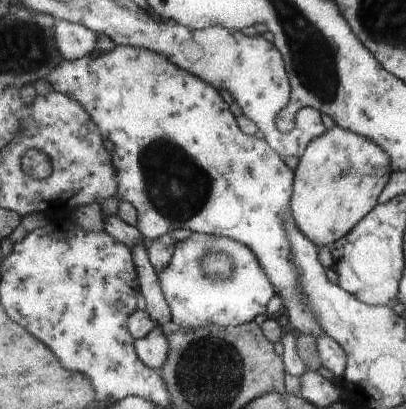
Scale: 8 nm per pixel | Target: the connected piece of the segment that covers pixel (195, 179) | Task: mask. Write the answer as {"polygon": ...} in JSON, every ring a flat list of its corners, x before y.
{"polygon":[[118,45,108,53,94,53,90,57,79,59,78,61,69,61,63,59,60,65,56,65,50,73,47,80,51,82,54,90,66,95,72,95,74,99,84,104,89,114,97,120,97,124,101,127,104,138,115,142,115,150,112,152,115,160,116,169,119,172,120,180,120,198,132,202,138,208,138,216,140,219,139,230,145,236,147,241,155,241,165,237,169,232,175,230,190,230,193,233,205,233,208,235,221,235,229,237,250,246,260,258,262,265,268,272,269,278,276,286,277,296,281,297,282,304,286,310,285,325,288,328,299,330,303,335,311,335,313,338,320,337,324,334,324,328,320,325,316,314,308,303,307,293,302,289,300,279,300,270,292,257,292,244,288,239,288,231,285,228,286,211,291,209,292,187,295,185,295,172,290,170,284,163,282,158,269,145,265,139,257,138,257,136,249,136,241,130,235,114,231,112,231,106,225,102,223,94,211,84,204,82,200,77,194,76,191,72,177,66,175,62,168,59,165,55,147,50,143,47,132,47]]}

